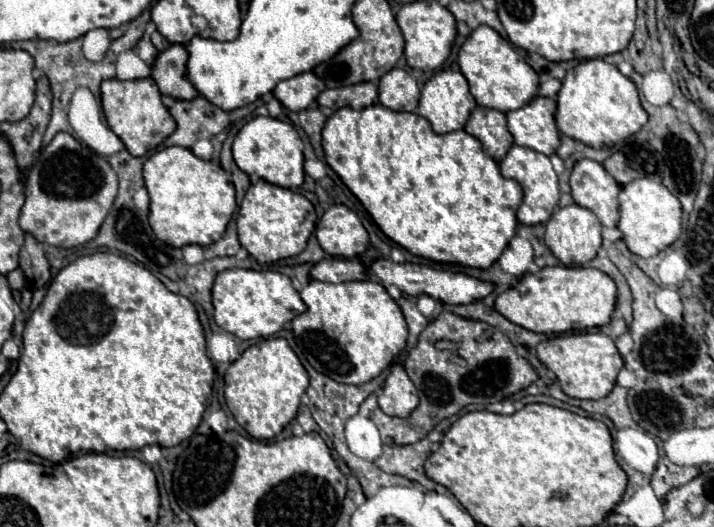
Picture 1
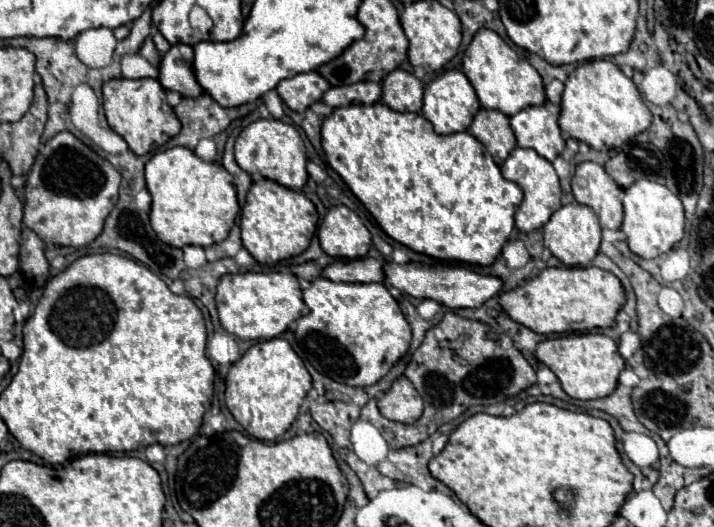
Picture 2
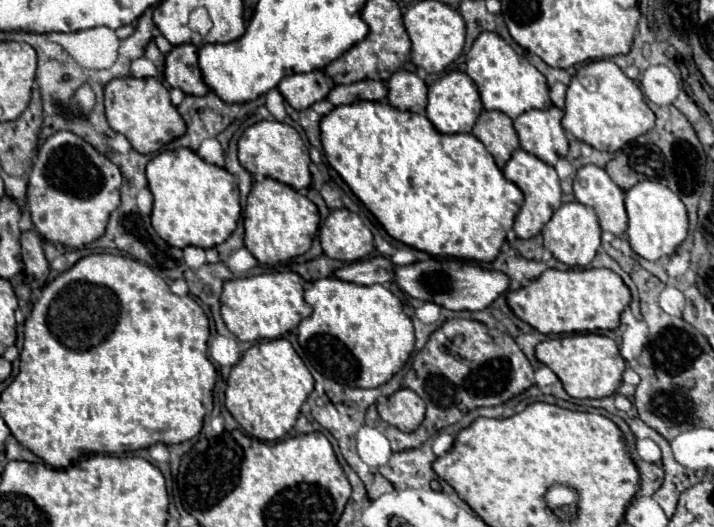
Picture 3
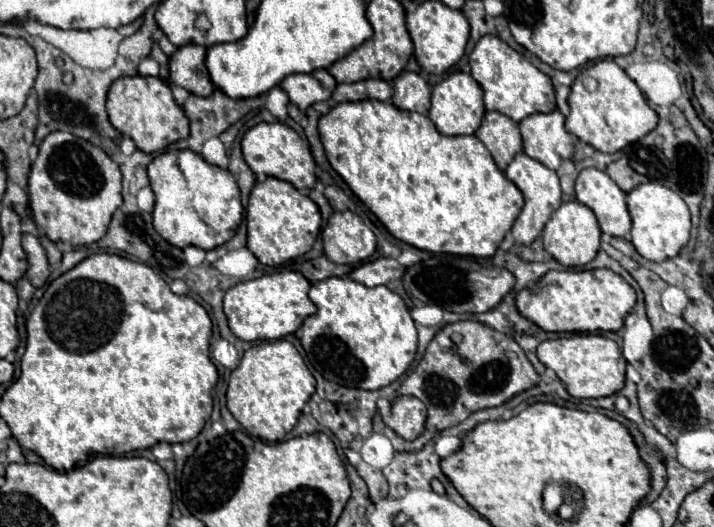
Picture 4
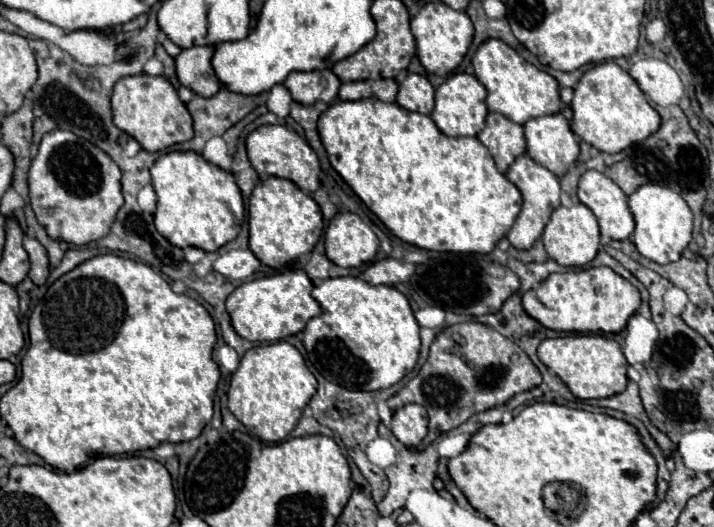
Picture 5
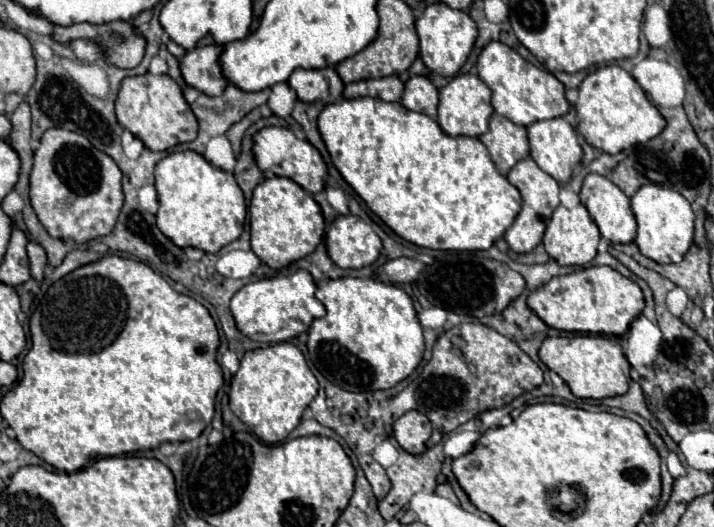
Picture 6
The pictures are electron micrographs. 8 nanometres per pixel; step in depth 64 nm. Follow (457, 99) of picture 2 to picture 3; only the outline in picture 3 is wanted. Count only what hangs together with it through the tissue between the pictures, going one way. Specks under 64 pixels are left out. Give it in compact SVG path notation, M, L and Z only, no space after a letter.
M446 72L442 78L438 78L428 88L428 106L426 116L434 124L434 128L442 134L458 134L458 132L470 132L476 118L482 112L480 94L476 90L476 84L472 78L464 72Z

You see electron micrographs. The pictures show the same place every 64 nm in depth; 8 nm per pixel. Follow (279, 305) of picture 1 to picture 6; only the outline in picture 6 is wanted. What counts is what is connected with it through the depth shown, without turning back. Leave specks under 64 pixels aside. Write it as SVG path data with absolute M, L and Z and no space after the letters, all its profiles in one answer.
M296 270L292 274L280 274L274 278L262 278L242 286L230 302L232 316L238 330L256 342L286 342L308 330L314 318L322 318L326 308L314 296L316 282L306 270Z

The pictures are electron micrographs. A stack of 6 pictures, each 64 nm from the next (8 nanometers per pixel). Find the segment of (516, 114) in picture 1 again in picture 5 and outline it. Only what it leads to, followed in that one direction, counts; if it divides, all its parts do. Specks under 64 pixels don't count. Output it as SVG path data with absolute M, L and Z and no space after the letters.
M560 112L528 120L524 124L524 136L526 154L556 176L566 174L568 164L580 152L576 136Z

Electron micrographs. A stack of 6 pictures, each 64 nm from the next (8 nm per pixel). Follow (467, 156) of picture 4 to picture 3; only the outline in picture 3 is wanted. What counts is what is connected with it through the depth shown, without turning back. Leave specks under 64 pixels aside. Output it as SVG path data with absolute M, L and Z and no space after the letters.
M366 100L336 106L322 118L320 128L328 164L342 176L392 238L432 256L452 256L476 262L492 262L498 256L506 234L514 224L514 216L522 206L522 192L514 182L504 178L492 154L476 136L440 134L422 114L400 112L388 102Z

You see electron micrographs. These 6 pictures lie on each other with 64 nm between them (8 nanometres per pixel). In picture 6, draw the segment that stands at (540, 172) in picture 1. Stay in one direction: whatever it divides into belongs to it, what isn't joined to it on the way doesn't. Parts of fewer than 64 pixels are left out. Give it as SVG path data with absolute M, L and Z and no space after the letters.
M522 158L510 172L508 172L508 180L520 190L522 194L522 210L516 216L514 224L508 228L508 232L504 234L510 250L514 252L530 252L536 248L536 244L542 242L546 224L550 222L550 216L554 212L554 208L560 204L558 200L558 192L560 192L560 184L546 174L532 158Z

